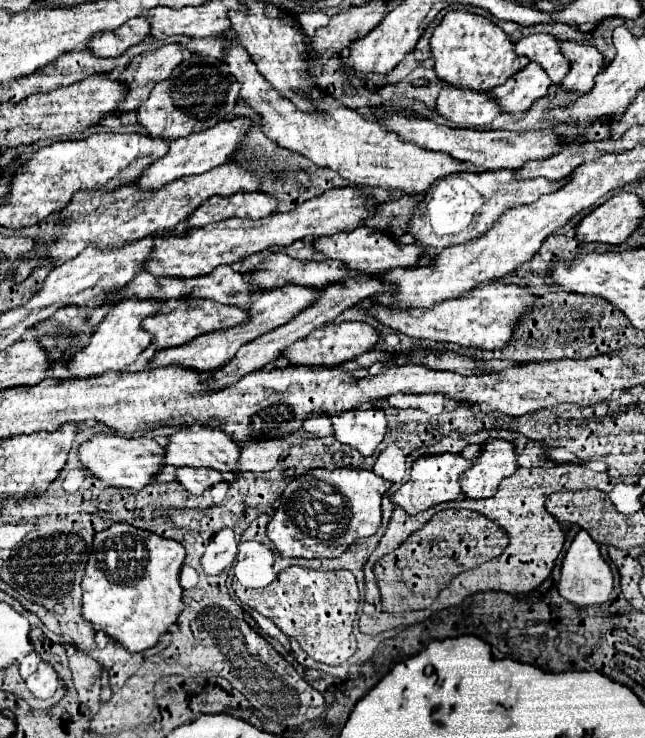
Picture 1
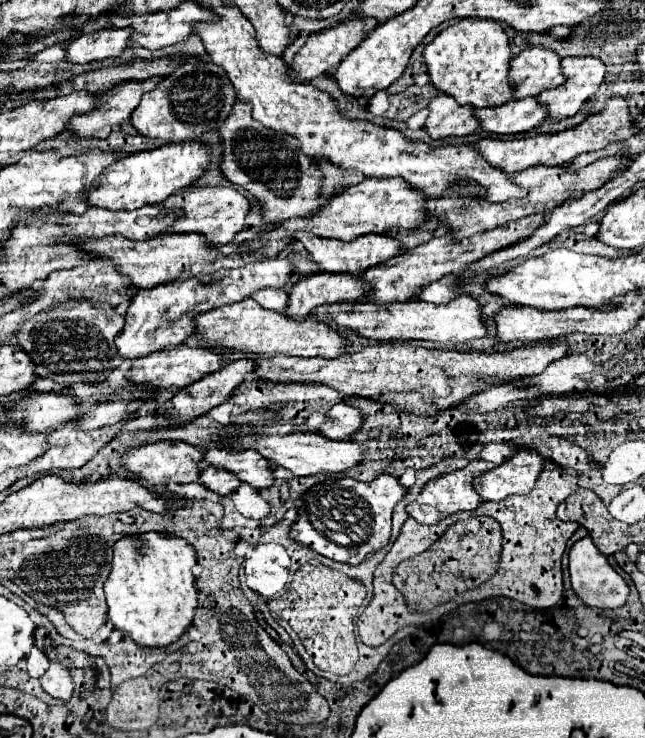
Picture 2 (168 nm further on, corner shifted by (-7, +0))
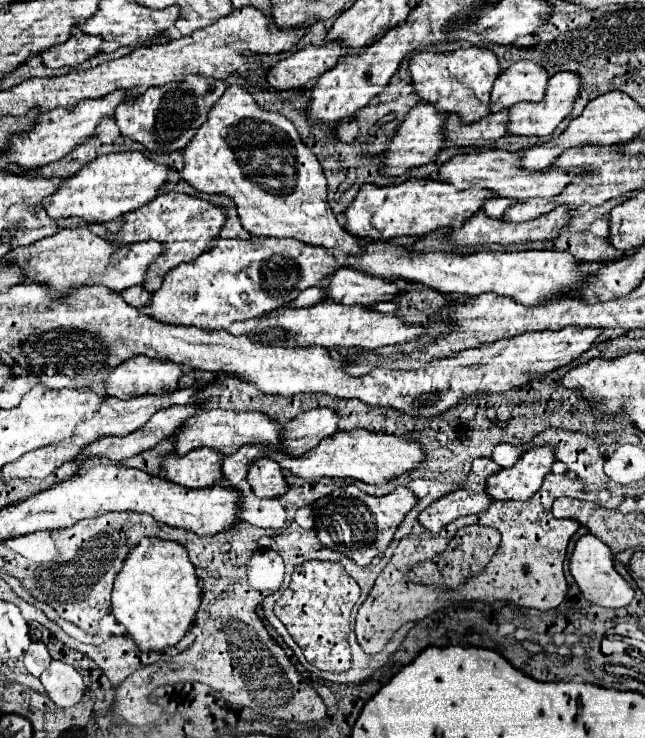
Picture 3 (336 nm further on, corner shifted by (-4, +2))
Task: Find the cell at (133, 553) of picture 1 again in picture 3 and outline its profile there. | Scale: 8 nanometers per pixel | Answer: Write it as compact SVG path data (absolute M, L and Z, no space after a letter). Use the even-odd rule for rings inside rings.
M142 538L142 542L132 548L124 568L116 576L112 614L120 624L126 626L128 636L138 644L138 648L150 652L174 646L184 638L200 600L202 590L198 588L198 578L188 560L186 548L170 540Z

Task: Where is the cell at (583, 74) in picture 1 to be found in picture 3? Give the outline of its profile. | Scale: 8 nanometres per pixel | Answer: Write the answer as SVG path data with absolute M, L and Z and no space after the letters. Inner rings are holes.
M560 72L554 74L548 80L546 96L542 102L520 102L518 106L510 108L510 120L508 120L508 132L512 136L550 136L556 126L572 112L572 104L580 90L580 76L572 72Z

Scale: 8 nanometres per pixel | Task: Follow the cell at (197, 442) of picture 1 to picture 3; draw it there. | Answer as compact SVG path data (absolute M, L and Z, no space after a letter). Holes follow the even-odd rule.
M262 458L254 462L248 470L248 478L252 492L258 498L276 498L288 490L288 482L278 462L272 458Z

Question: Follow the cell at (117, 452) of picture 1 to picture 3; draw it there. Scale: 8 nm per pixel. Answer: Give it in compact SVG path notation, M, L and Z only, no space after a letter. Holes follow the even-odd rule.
M212 448L192 450L186 456L166 454L162 458L162 468L168 472L168 480L188 488L206 488L224 480L220 474L220 462L224 454L216 454Z

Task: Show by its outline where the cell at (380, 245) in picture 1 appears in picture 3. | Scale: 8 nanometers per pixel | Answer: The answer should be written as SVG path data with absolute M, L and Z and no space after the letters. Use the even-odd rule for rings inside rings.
M228 86L224 96L208 112L208 120L194 138L188 142L184 152L184 170L182 178L204 194L224 194L232 198L238 210L242 228L252 236L274 236L274 238L296 238L304 244L338 248L344 254L360 254L360 238L344 232L336 216L332 214L326 200L326 178L320 168L318 158L312 150L302 144L296 128L278 112L260 110L252 94L242 86Z

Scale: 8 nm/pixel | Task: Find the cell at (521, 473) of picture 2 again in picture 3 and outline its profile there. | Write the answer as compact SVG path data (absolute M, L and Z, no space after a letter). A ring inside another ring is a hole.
M536 446L524 452L512 468L492 474L486 492L494 500L528 500L540 490L554 462L554 446Z

